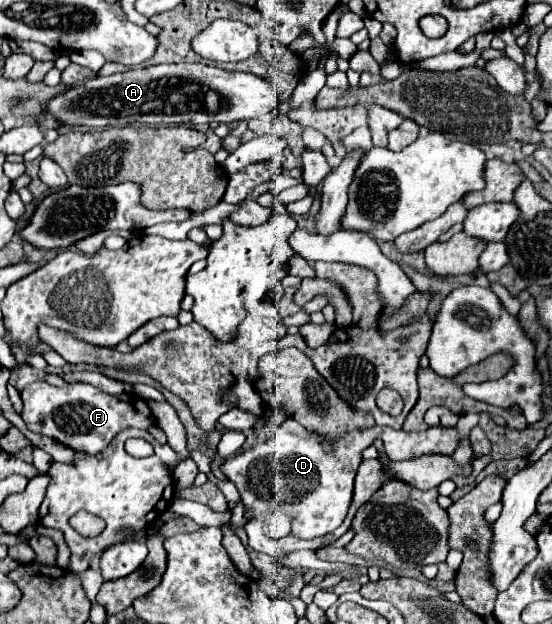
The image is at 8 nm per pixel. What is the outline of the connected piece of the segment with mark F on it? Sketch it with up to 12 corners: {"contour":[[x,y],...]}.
{"contour":[[32,382],[28,430],[98,454],[156,422],[142,398]]}

